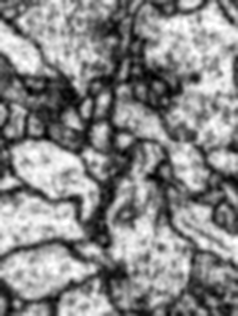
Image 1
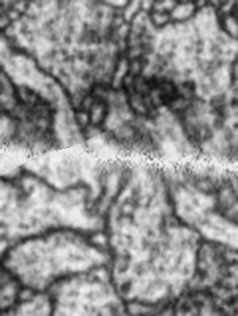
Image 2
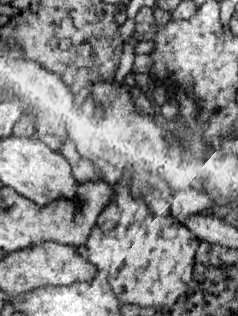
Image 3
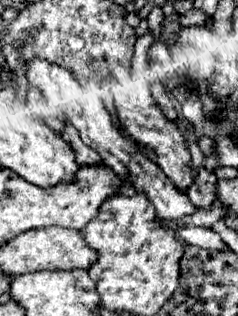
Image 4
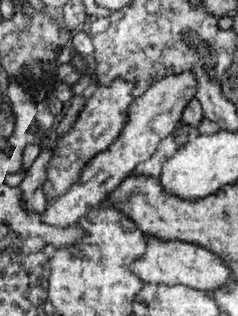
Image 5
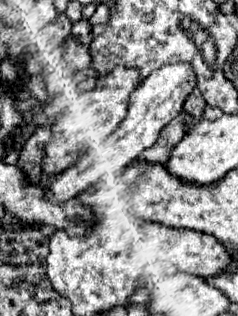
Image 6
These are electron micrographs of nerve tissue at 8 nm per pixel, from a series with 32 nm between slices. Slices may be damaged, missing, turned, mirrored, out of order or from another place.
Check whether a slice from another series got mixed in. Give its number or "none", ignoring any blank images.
none

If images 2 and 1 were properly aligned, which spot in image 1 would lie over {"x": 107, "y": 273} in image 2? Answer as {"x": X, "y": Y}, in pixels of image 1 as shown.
{"x": 102, "y": 282}

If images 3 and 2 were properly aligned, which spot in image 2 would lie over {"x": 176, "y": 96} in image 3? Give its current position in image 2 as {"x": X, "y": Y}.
{"x": 173, "y": 98}

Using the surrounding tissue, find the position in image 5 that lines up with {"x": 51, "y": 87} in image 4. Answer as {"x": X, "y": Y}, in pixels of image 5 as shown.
{"x": 177, "y": 95}

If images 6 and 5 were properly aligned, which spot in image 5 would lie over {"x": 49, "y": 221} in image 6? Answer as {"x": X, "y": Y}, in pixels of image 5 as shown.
{"x": 52, "y": 244}

